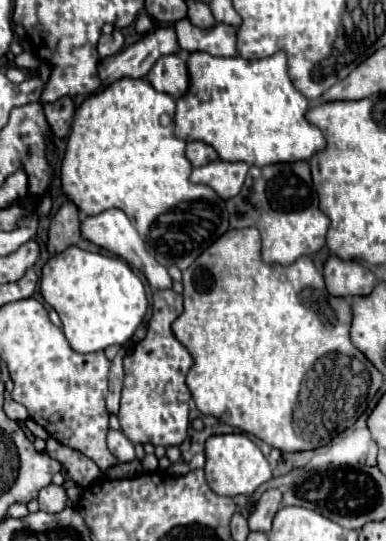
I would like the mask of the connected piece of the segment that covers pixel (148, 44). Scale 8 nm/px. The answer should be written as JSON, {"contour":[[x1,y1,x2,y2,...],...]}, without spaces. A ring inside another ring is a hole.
{"contour":[[164,27,150,31,140,41,116,53,114,57,102,59,98,67,100,81,106,87,112,81,122,79,122,77,142,79,148,75,152,65,162,55,170,55,170,53,178,53,178,41,174,37,174,29]]}

